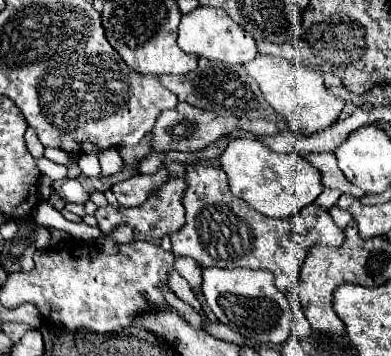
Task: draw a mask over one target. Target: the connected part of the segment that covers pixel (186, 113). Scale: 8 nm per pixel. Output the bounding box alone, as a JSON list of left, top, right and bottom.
[152,103,234,151]

